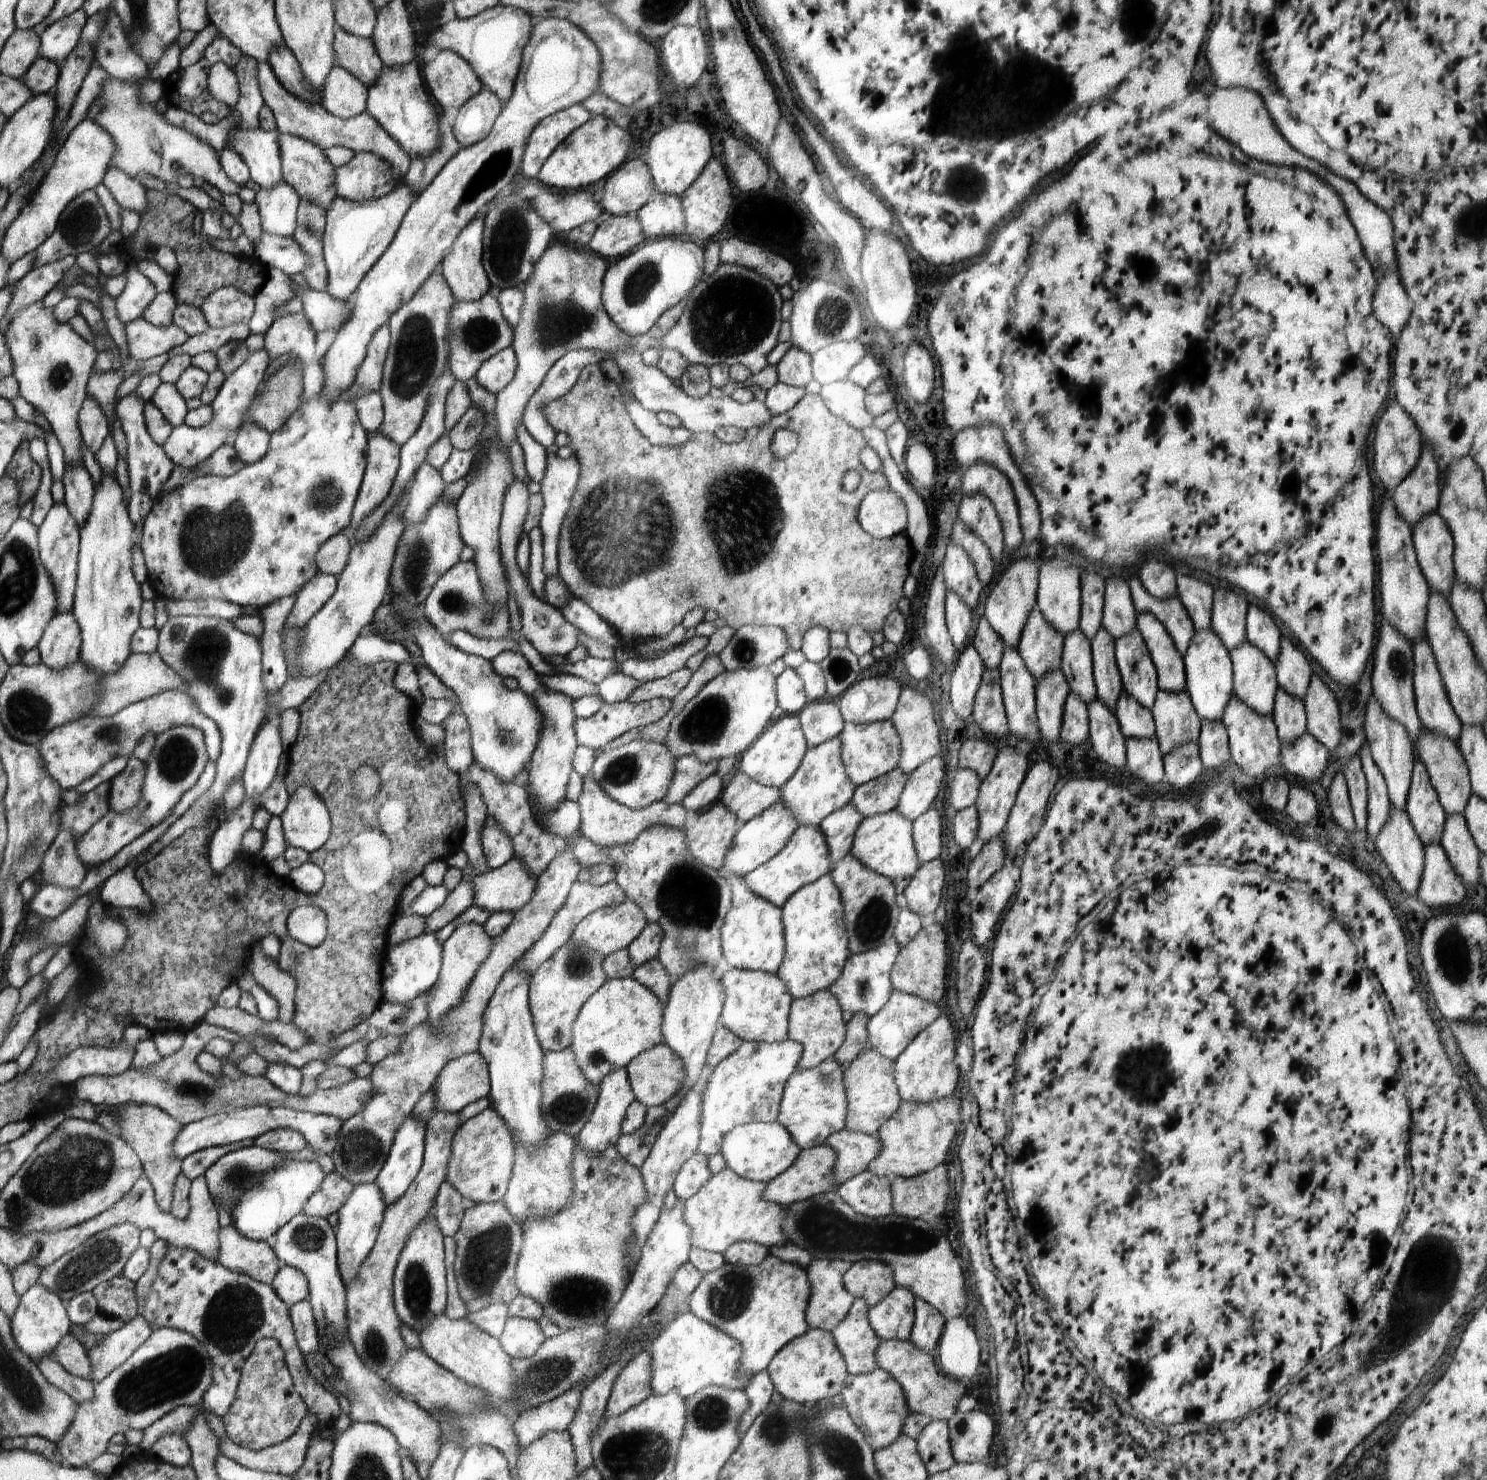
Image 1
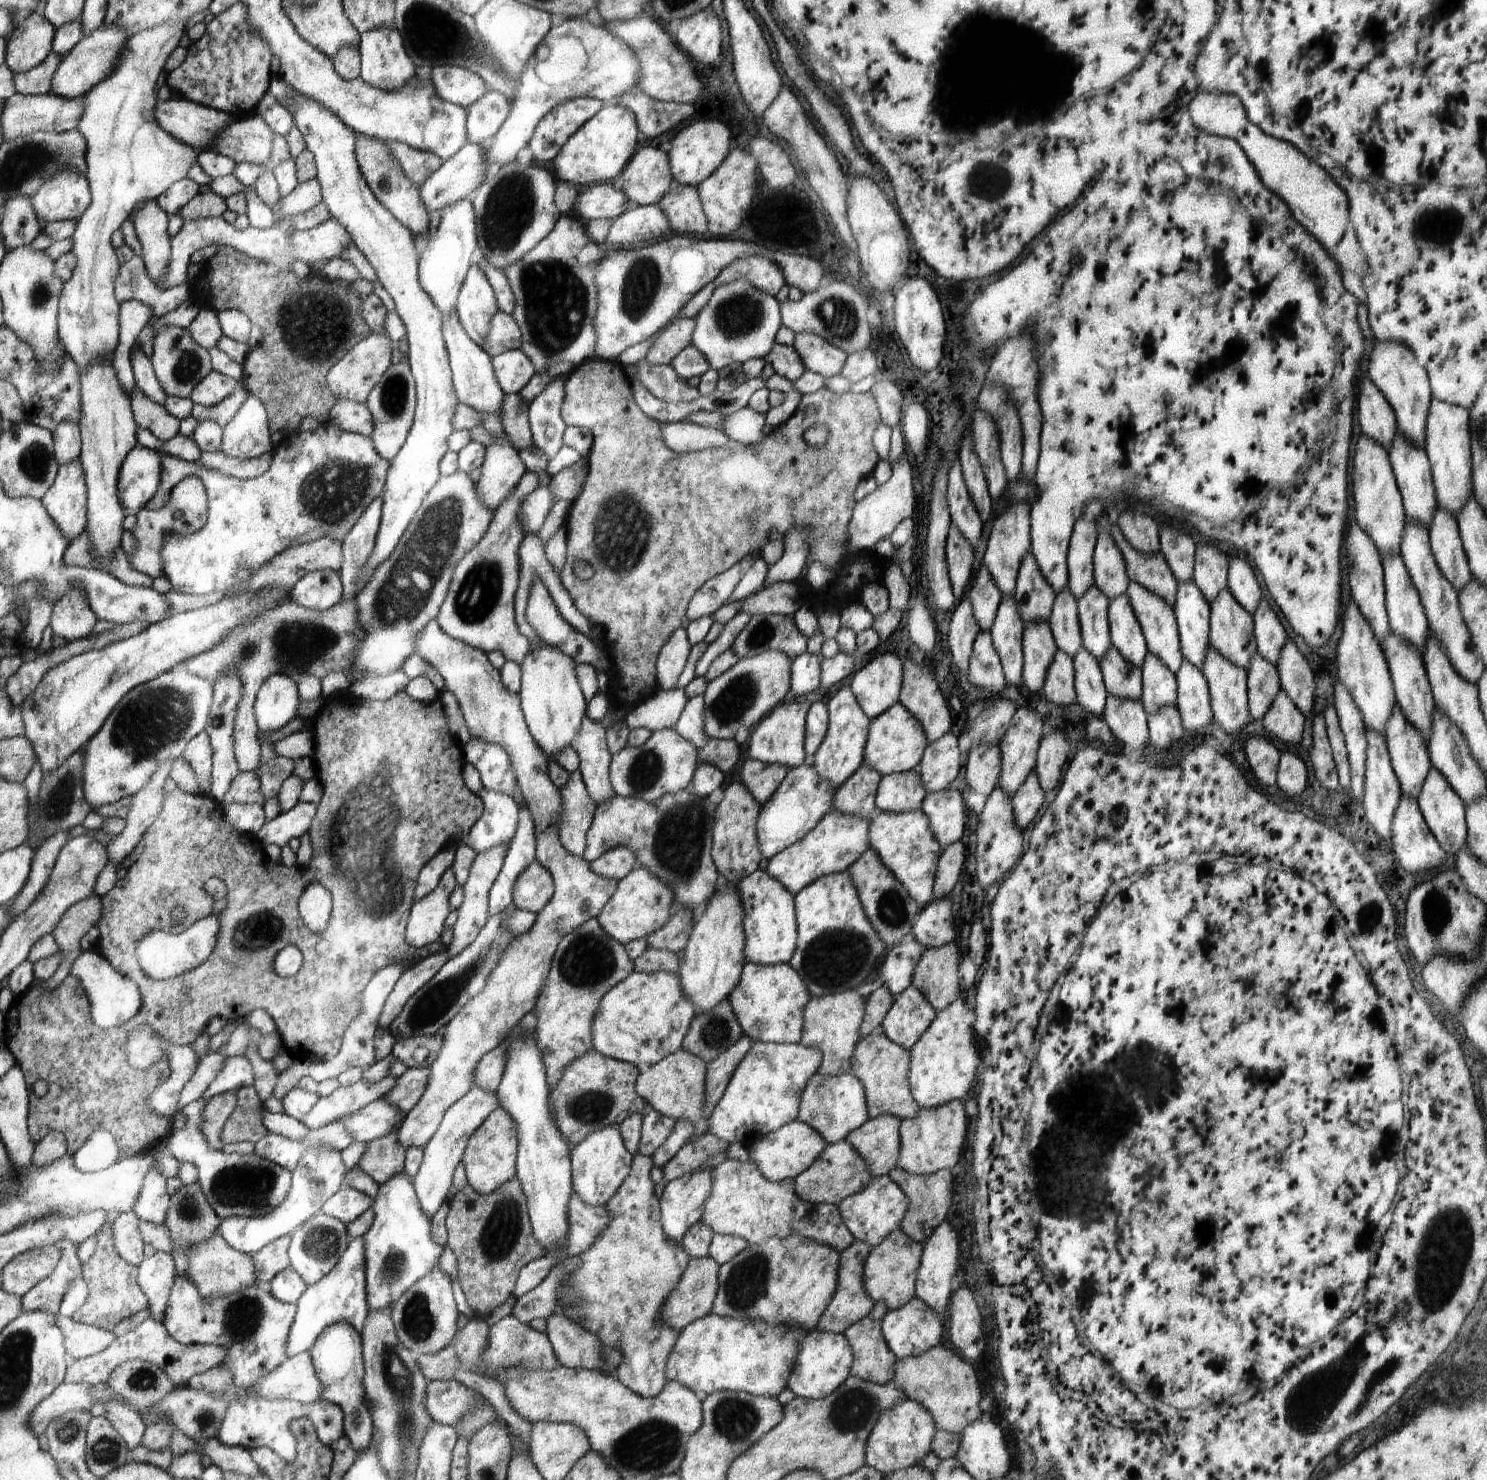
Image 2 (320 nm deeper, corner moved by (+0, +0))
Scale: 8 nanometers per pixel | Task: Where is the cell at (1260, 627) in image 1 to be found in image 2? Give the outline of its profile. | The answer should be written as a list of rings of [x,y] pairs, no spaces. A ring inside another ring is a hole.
[[[1233,556],[1229,558],[1227,587],[1242,608],[1252,615],[1263,595],[1256,581],[1254,570],[1245,559]]]

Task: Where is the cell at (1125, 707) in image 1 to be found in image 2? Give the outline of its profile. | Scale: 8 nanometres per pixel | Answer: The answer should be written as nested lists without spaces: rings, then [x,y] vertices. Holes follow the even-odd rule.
[[[1114,647],[1099,660],[1106,690],[1120,698],[1140,699],[1141,668],[1128,662]]]

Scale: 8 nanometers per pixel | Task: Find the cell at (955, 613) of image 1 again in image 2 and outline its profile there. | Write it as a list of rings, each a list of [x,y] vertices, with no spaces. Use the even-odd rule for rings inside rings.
[[[951,524],[945,546],[948,572],[953,583],[954,595],[959,600],[966,595],[973,575],[972,562],[975,548],[972,543],[960,532],[960,529]]]

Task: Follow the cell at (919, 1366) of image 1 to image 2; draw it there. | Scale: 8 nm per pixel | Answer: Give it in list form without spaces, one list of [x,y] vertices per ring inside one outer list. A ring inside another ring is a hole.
[[[942,1345],[917,1357],[897,1359],[894,1382],[906,1398],[929,1410],[938,1431],[960,1434],[969,1424],[985,1417],[978,1405],[982,1392],[974,1369],[973,1364],[964,1362]]]

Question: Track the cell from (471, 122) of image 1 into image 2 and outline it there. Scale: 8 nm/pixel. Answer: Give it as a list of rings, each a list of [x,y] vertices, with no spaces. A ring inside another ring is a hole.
[[[492,90],[465,109],[468,111],[468,142],[480,146],[505,124],[512,110],[512,100],[500,91]]]

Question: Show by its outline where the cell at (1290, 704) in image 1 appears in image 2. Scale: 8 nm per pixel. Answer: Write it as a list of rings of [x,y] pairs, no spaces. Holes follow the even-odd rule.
[[[1256,653],[1247,666],[1248,710],[1252,720],[1263,720],[1274,696],[1281,689],[1275,664]]]

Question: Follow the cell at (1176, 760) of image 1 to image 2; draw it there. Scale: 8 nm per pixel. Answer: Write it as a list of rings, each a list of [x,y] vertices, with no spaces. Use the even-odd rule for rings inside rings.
[[[1166,705],[1159,708],[1154,714],[1147,715],[1149,740],[1158,750],[1168,750],[1173,742],[1183,736],[1183,724],[1176,705]]]

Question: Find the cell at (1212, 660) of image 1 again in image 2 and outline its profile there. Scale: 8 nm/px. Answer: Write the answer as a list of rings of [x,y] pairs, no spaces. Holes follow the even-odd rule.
[[[1192,581],[1177,583],[1174,601],[1180,650],[1184,660],[1201,670],[1209,644],[1210,607]]]

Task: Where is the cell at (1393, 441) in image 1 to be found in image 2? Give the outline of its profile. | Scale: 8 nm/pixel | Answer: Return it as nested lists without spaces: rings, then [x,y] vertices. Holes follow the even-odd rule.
[[[1368,374],[1363,376],[1358,385],[1358,424],[1362,428],[1361,432],[1388,450],[1398,431],[1393,408]]]

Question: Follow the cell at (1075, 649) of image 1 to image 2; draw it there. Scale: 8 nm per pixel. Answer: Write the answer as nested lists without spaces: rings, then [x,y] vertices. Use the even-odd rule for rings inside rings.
[[[1066,587],[1059,593],[1055,593],[1049,622],[1057,650],[1065,652],[1072,658],[1082,647],[1082,633],[1080,630],[1077,600]]]

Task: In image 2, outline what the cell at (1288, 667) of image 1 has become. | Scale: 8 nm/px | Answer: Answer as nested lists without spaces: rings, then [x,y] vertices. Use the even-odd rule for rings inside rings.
[[[1263,596],[1252,616],[1255,624],[1257,653],[1276,666],[1282,645],[1288,640],[1286,631],[1278,621],[1276,613],[1270,608],[1268,600]]]

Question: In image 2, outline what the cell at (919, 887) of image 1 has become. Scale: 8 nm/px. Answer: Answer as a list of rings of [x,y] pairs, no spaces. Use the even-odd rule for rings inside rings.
[[[962,841],[953,842],[944,848],[940,862],[938,862],[937,878],[935,882],[935,897],[948,898],[953,886],[958,882],[959,872],[963,867],[964,853]]]

